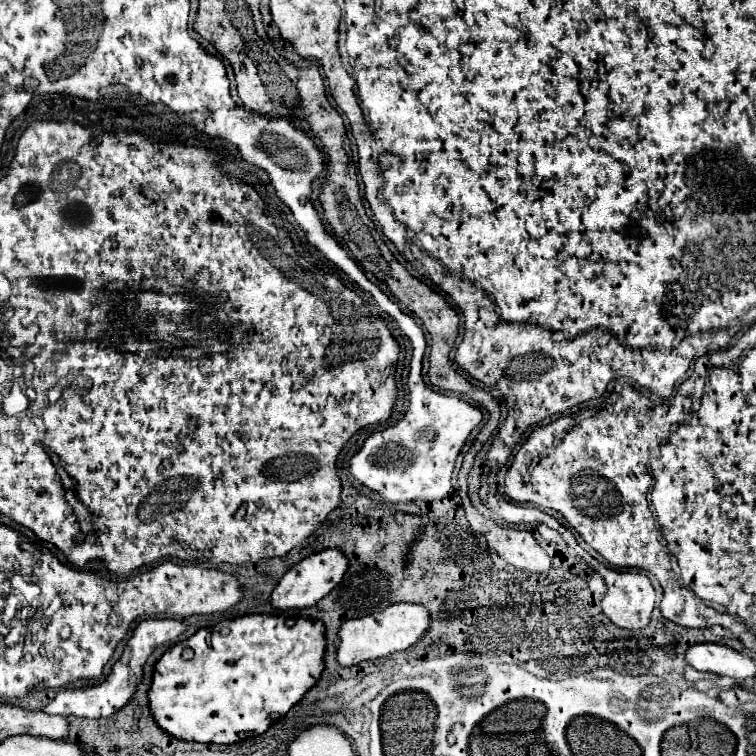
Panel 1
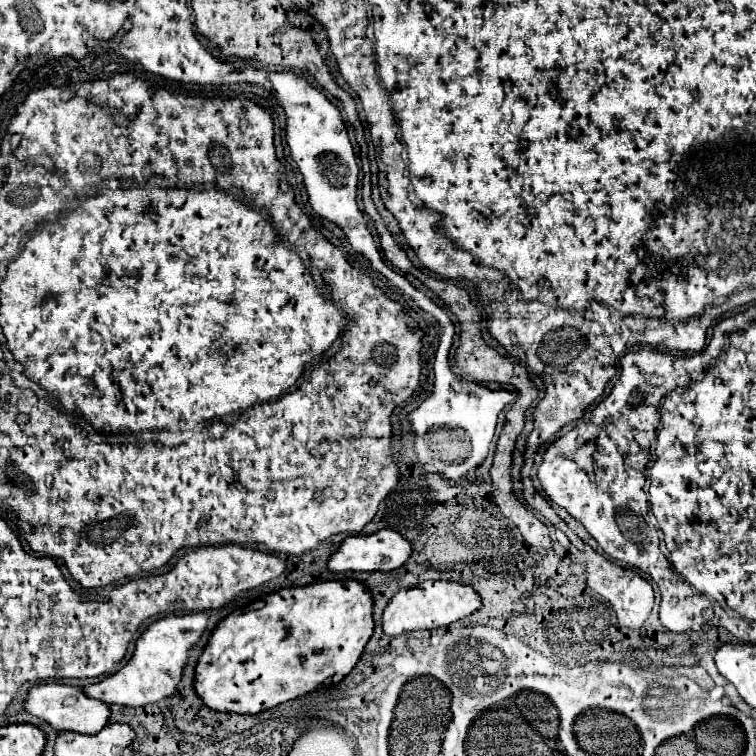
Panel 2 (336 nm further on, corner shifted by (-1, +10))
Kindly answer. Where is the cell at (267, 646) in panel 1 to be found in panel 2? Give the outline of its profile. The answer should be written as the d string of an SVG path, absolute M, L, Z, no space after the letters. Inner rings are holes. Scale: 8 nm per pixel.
M353 579L321 581L307 587L279 589L265 597L261 607L247 603L231 611L211 633L195 665L193 689L211 711L257 715L279 703L301 697L321 685L337 685L357 665L373 633L373 599Z

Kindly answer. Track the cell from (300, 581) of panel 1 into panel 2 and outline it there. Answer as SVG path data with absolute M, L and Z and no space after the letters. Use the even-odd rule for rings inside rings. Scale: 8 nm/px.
M381 529L373 535L351 535L347 537L339 549L329 557L327 569L331 573L343 571L393 571L401 567L411 555L411 543L405 541L397 531Z

